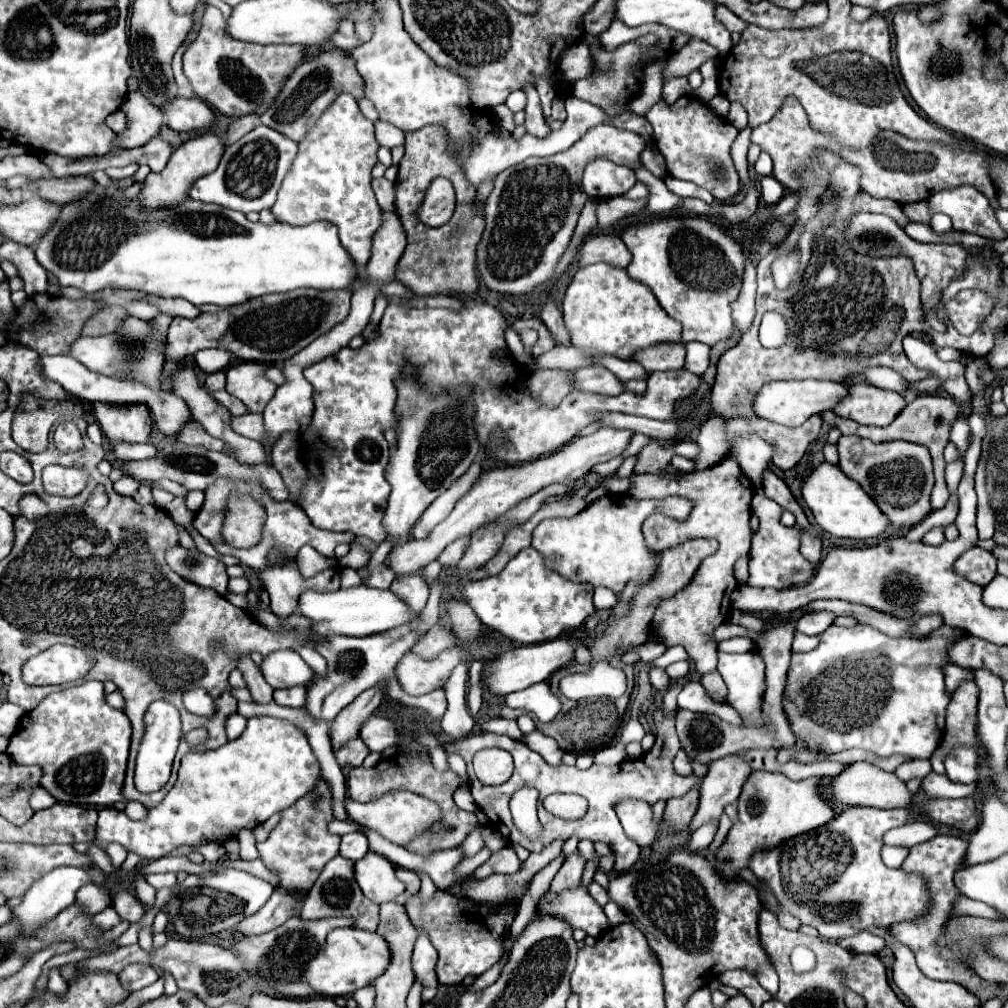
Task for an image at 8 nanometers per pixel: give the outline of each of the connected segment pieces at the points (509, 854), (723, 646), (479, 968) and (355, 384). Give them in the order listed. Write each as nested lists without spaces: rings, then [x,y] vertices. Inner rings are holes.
[[[504,847],[498,853],[494,853],[484,865],[480,865],[474,875],[476,877],[488,877],[492,873],[516,873],[520,869],[518,855],[512,847]]]
[[[734,637],[734,639],[726,639],[726,641],[718,643],[718,649],[726,651],[726,653],[744,653],[744,651],[750,651],[752,647],[754,647],[754,643],[748,637]]]
[[[438,889],[430,901],[420,901],[414,895],[406,903],[406,911],[416,929],[426,929],[432,945],[438,951],[436,975],[444,985],[460,985],[466,975],[482,975],[488,971],[502,955],[502,939],[512,925],[512,915],[504,909],[474,905],[470,901],[460,901],[450,893]],[[490,917],[490,921],[486,921]]]
[[[388,297],[376,339],[364,343],[360,349],[344,347],[303,370],[304,377],[314,387],[316,407],[310,433],[304,435],[304,439],[308,447],[318,453],[324,477],[320,481],[310,477],[300,493],[300,507],[316,527],[350,531],[374,543],[384,541],[382,515],[390,493],[384,477],[390,457],[384,429],[398,427],[394,411],[398,397],[396,381],[406,365],[414,369],[416,379],[426,385],[426,391],[432,395],[470,387],[476,413],[476,439],[480,439],[482,449],[490,449],[490,455],[506,465],[534,461],[558,451],[572,441],[582,427],[590,425],[596,413],[628,413],[660,421],[682,421],[682,417],[676,415],[674,403],[694,395],[700,385],[700,377],[688,373],[688,369],[656,371],[650,375],[648,391],[642,395],[624,391],[618,397],[604,397],[572,391],[558,407],[548,407],[530,395],[524,377],[508,357],[504,339],[506,325],[506,317],[488,303],[466,301],[466,309],[454,313],[450,309],[414,309]],[[496,429],[508,439],[502,443],[494,441],[492,431]]]

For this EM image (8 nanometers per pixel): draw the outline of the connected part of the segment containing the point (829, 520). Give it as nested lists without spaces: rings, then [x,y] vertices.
[[[822,463],[818,465],[802,483],[802,497],[806,505],[812,509],[816,523],[834,537],[850,537],[850,539],[870,539],[878,537],[890,525],[888,517],[880,511],[880,507],[864,493],[864,489],[850,477],[846,477],[838,465]]]

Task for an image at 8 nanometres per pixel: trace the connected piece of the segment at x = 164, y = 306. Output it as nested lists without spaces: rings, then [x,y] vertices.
[[[152,297],[148,299],[150,303],[158,303],[160,309],[172,317],[180,315],[180,317],[196,317],[200,315],[200,309],[196,305],[192,305],[190,301],[184,301],[184,299],[158,299],[158,297]]]

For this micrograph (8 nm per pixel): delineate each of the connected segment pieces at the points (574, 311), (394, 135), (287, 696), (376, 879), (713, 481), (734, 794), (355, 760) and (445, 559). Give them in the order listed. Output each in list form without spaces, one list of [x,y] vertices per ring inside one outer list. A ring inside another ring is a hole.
[[[606,263],[580,269],[566,289],[562,307],[572,345],[592,355],[608,353],[620,359],[632,359],[638,349],[662,341],[680,341],[680,323],[664,313],[654,293],[642,283],[636,283],[626,269],[616,269]]]
[[[378,121],[374,127],[380,145],[402,145],[402,131],[398,127],[392,127],[390,123],[384,121]]]
[[[292,687],[292,689],[276,689],[274,701],[284,707],[304,707],[306,701],[306,687]]]
[[[368,853],[356,861],[356,881],[364,895],[376,905],[394,901],[402,891],[404,883],[394,875],[396,867],[378,853]]]
[[[730,453],[724,461],[716,463],[714,467],[708,467],[704,471],[691,473],[664,473],[660,475],[643,474],[636,475],[632,481],[632,487],[628,489],[628,495],[636,499],[662,499],[668,495],[682,495],[696,503],[692,515],[688,521],[678,523],[674,519],[668,519],[664,515],[652,515],[644,521],[644,537],[646,543],[654,551],[662,551],[666,547],[674,547],[678,543],[684,543],[686,539],[696,537],[714,537],[720,547],[716,555],[710,555],[702,561],[700,569],[692,577],[692,581],[678,591],[674,597],[662,601],[654,615],[654,625],[664,635],[666,645],[682,645],[692,665],[700,675],[706,675],[716,669],[716,643],[710,639],[710,633],[726,621],[728,617],[728,595],[732,589],[736,589],[734,579],[734,563],[740,555],[746,555],[750,551],[752,541],[752,529],[750,529],[750,489],[742,489],[742,471],[736,461],[736,457]]]
[[[728,755],[712,761],[708,775],[700,785],[700,805],[688,831],[694,833],[704,823],[718,821],[724,807],[738,799],[742,785],[750,773],[752,769],[740,755]]]
[[[354,739],[354,741],[346,743],[344,749],[336,751],[336,761],[340,767],[346,767],[346,765],[348,767],[360,767],[368,753],[370,753],[368,745],[364,745],[364,741],[360,741],[360,739]]]
[[[462,537],[462,539],[456,539],[452,545],[448,545],[446,549],[444,549],[444,553],[438,557],[438,561],[442,563],[442,565],[456,565],[458,561],[460,561],[460,557],[466,553],[466,549],[468,549],[468,541],[470,541],[470,537]]]

